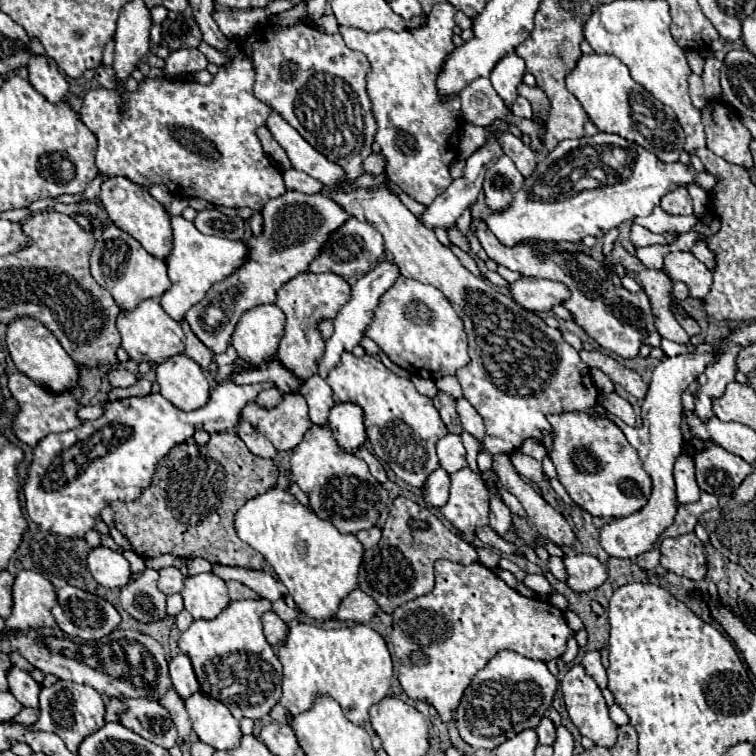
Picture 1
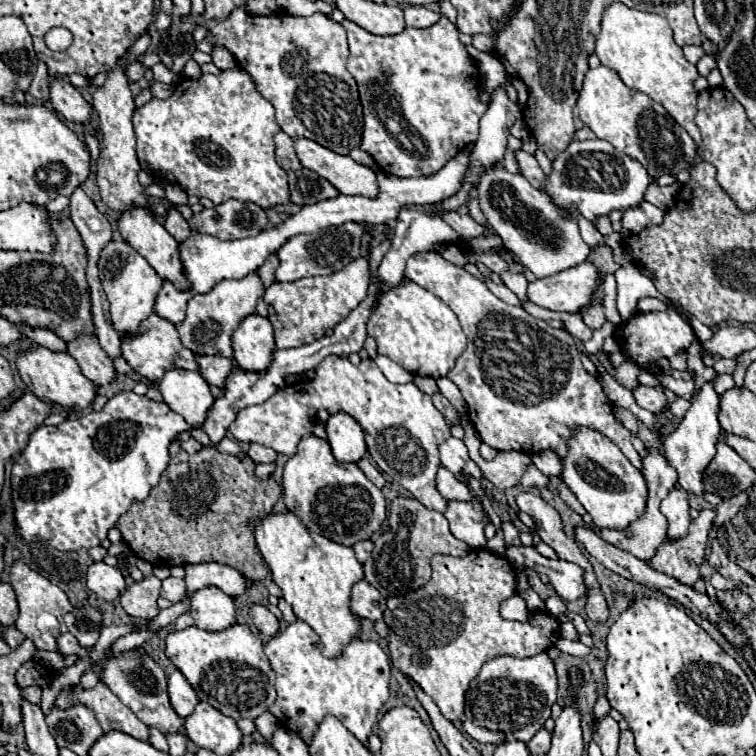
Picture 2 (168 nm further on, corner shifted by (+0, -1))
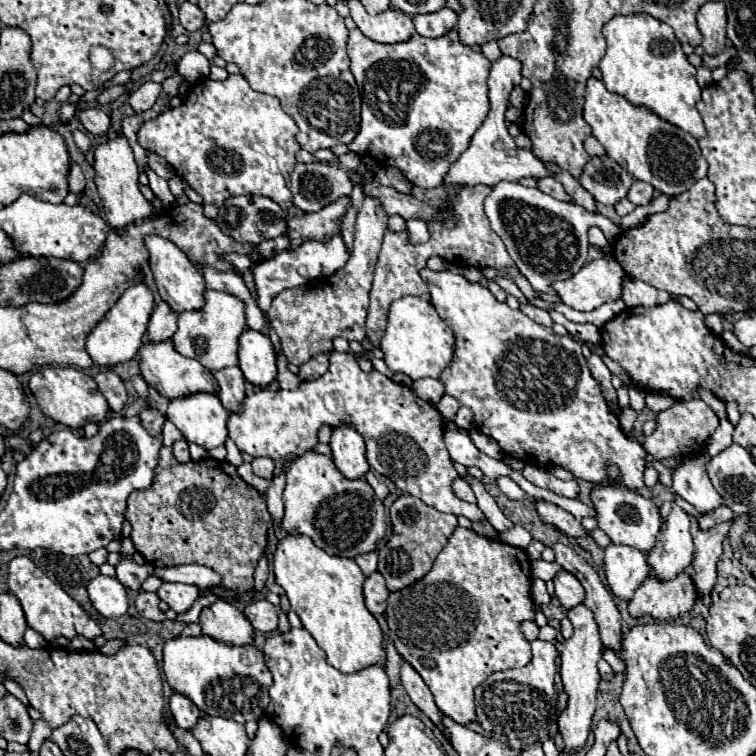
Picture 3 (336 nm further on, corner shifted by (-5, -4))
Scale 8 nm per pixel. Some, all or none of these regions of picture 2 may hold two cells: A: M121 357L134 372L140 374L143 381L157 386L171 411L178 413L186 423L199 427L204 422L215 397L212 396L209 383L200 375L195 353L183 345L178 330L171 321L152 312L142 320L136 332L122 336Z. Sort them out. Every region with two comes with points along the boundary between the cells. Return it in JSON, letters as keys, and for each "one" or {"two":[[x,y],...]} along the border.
{"A":{"two":[[198,371],[179,367],[170,368],[161,376],[156,385]]}}

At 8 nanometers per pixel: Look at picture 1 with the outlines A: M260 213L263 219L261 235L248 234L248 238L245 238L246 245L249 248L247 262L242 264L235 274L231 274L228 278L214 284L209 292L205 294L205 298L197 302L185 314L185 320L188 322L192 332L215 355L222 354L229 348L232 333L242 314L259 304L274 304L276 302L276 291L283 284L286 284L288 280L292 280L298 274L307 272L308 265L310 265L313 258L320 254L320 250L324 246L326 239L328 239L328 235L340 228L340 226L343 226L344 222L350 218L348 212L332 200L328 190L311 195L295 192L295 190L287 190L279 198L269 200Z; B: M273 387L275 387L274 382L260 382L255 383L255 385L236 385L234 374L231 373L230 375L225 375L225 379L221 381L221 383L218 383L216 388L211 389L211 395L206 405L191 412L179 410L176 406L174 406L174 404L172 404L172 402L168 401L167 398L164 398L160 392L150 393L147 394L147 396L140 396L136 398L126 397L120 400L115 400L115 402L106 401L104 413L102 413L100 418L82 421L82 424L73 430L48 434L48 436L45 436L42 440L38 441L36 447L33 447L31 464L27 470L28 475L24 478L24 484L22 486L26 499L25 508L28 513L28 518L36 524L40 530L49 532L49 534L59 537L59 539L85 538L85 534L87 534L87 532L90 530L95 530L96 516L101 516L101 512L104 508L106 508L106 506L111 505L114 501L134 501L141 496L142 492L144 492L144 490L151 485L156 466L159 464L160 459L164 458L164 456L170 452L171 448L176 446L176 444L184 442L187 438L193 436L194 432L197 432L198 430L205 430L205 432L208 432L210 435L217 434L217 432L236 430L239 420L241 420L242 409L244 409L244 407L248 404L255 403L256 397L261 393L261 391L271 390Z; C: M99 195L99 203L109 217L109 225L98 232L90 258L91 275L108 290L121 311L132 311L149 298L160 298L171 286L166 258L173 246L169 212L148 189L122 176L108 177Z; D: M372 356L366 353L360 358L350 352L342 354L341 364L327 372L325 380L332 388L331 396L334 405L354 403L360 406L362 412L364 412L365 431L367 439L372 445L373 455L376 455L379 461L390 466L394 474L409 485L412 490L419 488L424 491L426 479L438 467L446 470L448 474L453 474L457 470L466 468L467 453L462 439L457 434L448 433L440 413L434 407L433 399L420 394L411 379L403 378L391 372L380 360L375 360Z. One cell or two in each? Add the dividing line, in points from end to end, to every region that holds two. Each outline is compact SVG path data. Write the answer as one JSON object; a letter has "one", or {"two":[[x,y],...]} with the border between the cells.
{"A":"one","B":"one","C":{"two":[[110,222],[129,233],[149,253],[165,260]]},"D":{"two":[[449,433],[446,433],[435,444],[440,466]]}}

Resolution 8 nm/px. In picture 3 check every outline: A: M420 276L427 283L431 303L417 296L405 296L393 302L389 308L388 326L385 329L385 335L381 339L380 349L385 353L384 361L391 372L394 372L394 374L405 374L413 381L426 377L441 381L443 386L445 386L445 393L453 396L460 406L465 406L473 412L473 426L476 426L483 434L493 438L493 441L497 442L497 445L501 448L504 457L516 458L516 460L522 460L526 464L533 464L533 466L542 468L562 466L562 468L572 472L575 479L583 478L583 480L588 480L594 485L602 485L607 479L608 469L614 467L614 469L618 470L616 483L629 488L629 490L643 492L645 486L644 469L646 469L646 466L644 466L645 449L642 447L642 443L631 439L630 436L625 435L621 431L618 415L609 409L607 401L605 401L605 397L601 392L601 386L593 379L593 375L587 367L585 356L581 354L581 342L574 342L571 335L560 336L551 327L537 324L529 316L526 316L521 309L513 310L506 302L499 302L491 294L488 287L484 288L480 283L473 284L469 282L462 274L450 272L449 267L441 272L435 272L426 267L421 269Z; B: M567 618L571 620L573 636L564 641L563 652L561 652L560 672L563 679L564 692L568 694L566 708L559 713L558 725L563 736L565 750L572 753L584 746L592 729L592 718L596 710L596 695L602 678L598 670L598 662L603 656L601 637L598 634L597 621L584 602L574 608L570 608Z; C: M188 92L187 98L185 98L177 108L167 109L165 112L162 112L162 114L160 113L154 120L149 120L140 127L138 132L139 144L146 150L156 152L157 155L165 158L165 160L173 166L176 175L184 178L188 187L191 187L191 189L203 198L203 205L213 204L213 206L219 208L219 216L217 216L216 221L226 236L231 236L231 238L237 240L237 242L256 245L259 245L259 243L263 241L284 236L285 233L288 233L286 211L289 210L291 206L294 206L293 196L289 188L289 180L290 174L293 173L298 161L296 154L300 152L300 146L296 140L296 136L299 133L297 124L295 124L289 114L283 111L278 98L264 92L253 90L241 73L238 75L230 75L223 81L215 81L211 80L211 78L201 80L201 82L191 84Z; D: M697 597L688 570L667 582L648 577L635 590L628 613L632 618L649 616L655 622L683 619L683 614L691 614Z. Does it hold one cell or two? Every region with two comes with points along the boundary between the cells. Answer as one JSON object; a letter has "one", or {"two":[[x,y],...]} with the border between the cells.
{"A":{"two":[[431,302],[438,317],[453,335],[452,356],[448,364],[440,372],[438,379]]},"B":"one","C":{"two":[[218,207],[229,197],[242,194],[258,194],[270,197],[285,211]]},"D":"one"}

